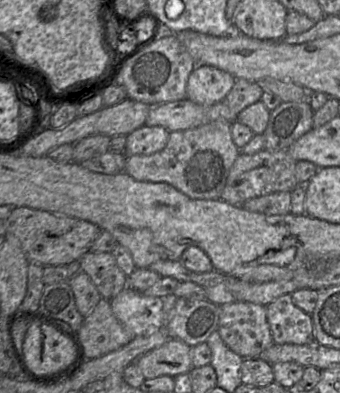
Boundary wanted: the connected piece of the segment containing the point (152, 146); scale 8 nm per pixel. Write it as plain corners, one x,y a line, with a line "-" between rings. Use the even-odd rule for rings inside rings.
142,125
126,135
125,155
150,155
162,150
169,131
162,126

